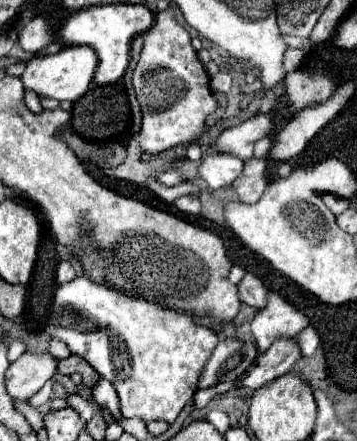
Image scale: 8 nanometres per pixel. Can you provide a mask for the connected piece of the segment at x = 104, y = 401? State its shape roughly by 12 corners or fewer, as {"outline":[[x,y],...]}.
{"outline":[[100,377],[92,387],[92,397],[108,409],[116,423],[122,423],[118,395],[110,381]]}

